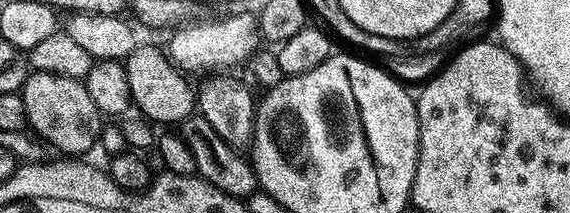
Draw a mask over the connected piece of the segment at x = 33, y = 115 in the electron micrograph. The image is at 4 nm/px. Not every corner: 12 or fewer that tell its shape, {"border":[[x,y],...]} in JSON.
{"border":[[39,70],[23,97],[33,134],[77,156],[103,115],[82,79]]}

